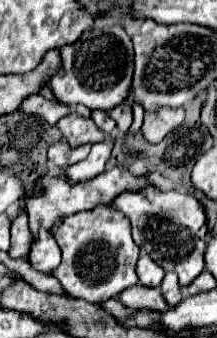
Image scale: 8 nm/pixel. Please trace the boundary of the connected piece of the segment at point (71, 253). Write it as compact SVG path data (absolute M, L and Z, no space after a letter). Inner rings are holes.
M97 206L89 212L77 212L59 220L51 234L61 248L61 264L51 272L69 296L101 304L115 298L135 282L127 280L129 262L139 258L139 246L131 238L131 224L123 212L111 206Z

